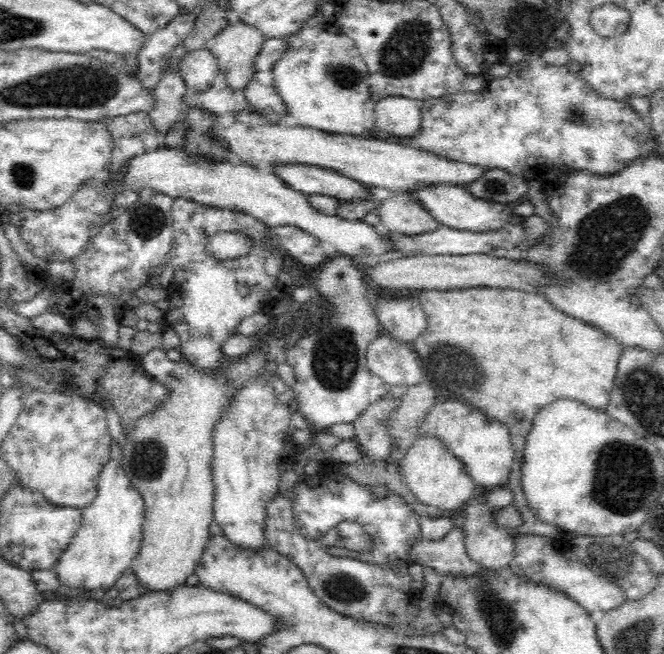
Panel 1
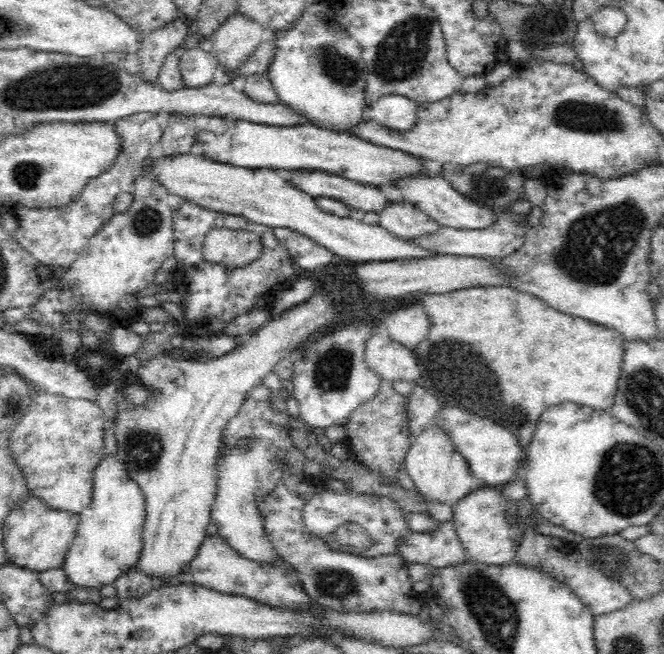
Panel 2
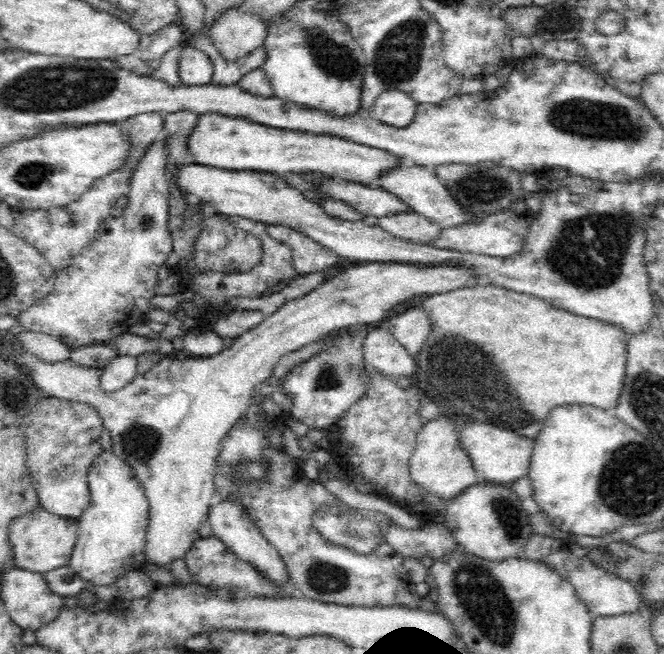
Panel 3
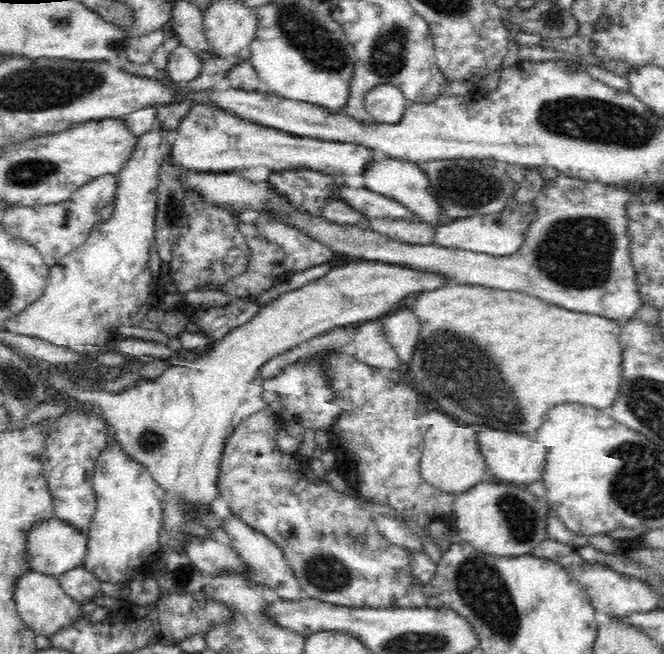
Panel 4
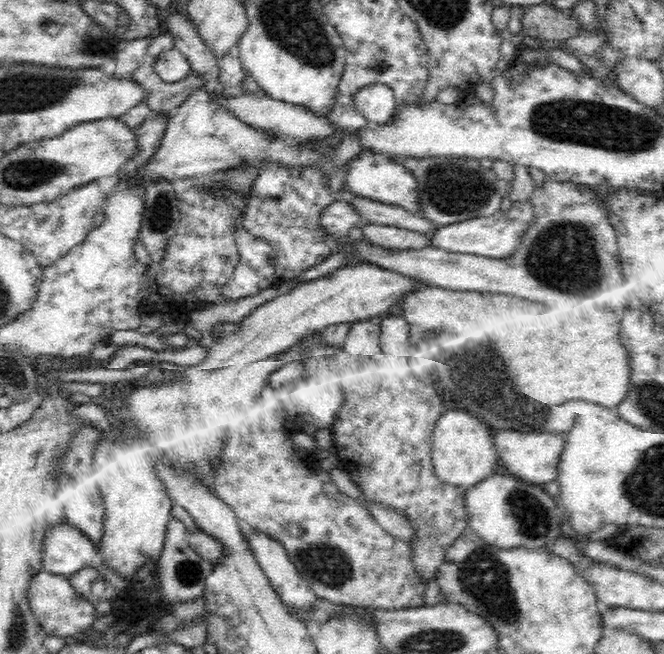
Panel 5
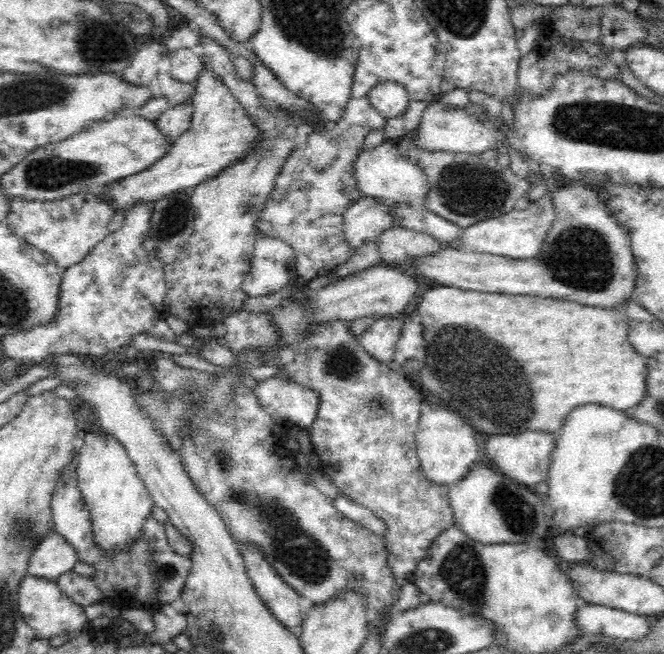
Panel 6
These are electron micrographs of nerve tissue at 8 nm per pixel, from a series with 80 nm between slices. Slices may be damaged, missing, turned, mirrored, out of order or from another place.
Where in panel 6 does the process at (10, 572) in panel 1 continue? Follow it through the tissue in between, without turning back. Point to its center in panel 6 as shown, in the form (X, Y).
(49, 613)

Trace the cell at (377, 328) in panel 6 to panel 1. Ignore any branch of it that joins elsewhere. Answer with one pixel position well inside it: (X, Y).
(396, 363)

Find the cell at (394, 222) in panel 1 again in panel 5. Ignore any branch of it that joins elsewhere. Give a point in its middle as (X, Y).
(380, 235)

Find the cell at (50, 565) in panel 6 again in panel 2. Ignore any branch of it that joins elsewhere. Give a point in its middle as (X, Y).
(35, 538)

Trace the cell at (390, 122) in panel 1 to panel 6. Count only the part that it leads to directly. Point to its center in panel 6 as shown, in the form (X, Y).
(390, 99)

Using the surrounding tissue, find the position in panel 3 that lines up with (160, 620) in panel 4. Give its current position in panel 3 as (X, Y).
(151, 619)

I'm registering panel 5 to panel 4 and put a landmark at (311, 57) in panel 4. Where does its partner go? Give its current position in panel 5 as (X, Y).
(303, 58)

